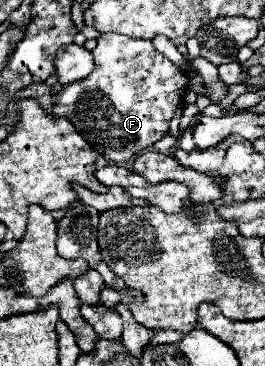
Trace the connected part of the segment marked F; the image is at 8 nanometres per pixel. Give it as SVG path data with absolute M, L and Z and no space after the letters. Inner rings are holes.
M118 32L102 34L92 54L96 68L78 84L62 88L54 104L54 116L68 118L78 130L78 134L96 152L100 152L106 160L120 164L134 158L166 134L176 106L182 104L182 98L188 92L188 76L182 70L178 70L168 58L164 58L150 40L128 38Z

